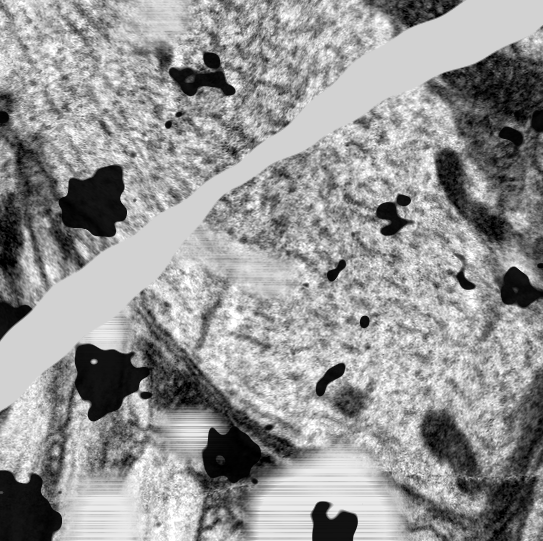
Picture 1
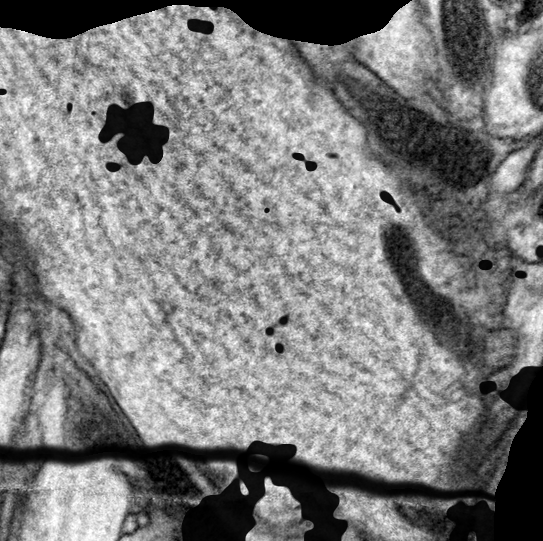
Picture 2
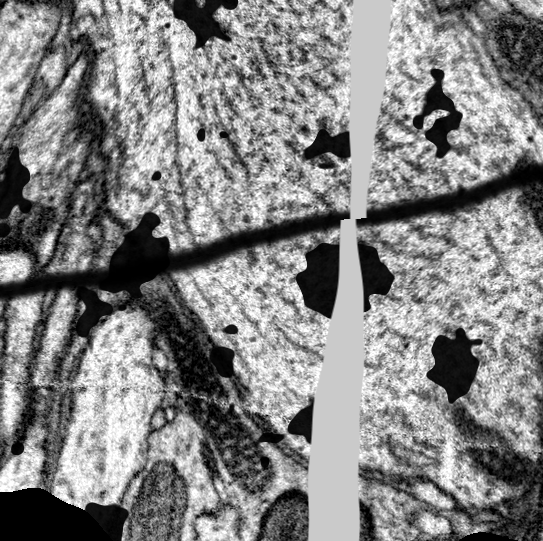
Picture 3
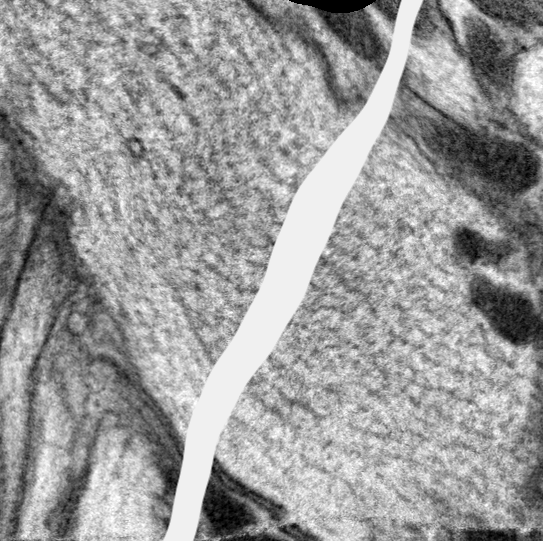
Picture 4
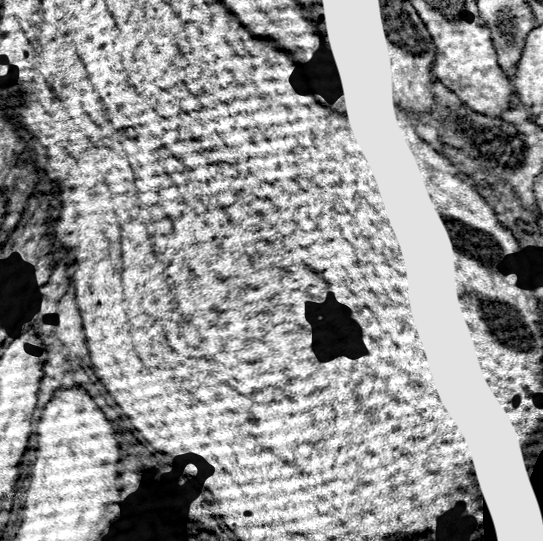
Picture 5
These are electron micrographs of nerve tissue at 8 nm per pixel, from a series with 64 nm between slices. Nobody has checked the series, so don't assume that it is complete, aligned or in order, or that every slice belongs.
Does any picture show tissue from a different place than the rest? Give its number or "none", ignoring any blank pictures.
none

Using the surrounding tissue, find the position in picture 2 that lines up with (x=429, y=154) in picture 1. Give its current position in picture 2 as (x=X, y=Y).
(x=373, y=227)

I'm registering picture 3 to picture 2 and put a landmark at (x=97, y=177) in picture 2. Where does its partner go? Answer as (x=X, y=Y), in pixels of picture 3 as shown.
(x=177, y=66)

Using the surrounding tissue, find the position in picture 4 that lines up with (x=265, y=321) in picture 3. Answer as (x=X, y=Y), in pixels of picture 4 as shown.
(x=288, y=435)

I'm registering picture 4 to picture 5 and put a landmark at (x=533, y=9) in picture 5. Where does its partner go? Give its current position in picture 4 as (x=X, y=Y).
(x=511, y=34)

